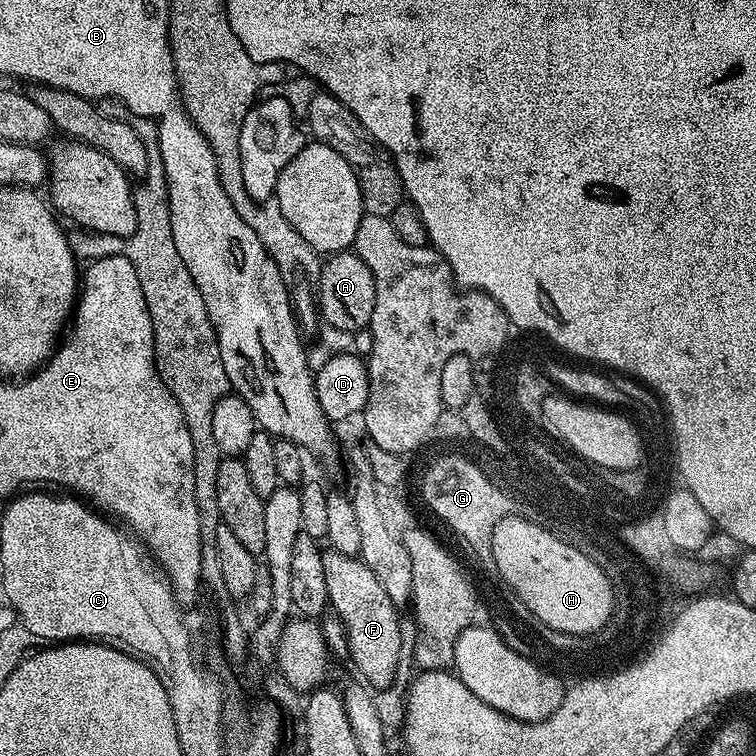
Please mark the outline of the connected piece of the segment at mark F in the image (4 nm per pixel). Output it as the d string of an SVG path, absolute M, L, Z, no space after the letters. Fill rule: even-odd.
M324 552L322 570L326 570L326 586L328 587L328 602L335 619L344 625L344 636L348 639L347 659L352 659L356 672L361 676L363 683L369 689L389 689L395 682L395 668L398 666L399 647L402 646L402 634L400 633L401 615L397 615L398 606L386 594L382 582L374 578L364 561L356 556L347 556L345 552Z

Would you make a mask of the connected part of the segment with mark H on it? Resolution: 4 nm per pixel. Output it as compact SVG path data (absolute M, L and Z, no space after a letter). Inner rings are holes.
M510 524L498 532L498 570L502 578L536 615L541 625L546 629L553 628L556 634L563 634L569 638L586 638L591 634L599 633L613 617L614 595L613 581L609 573L603 572L594 560L588 564L588 559L580 556L580 552L572 552L572 548L564 548L564 544L556 544L548 532L540 532L540 528L532 528L532 524Z

